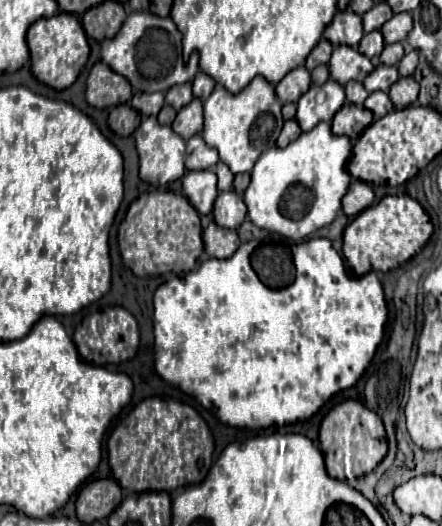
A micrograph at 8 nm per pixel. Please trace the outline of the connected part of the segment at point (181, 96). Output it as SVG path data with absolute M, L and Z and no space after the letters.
M186 83L186 85L174 85L174 89L166 91L166 103L172 105L176 111L186 107L190 101L192 101L192 85Z

